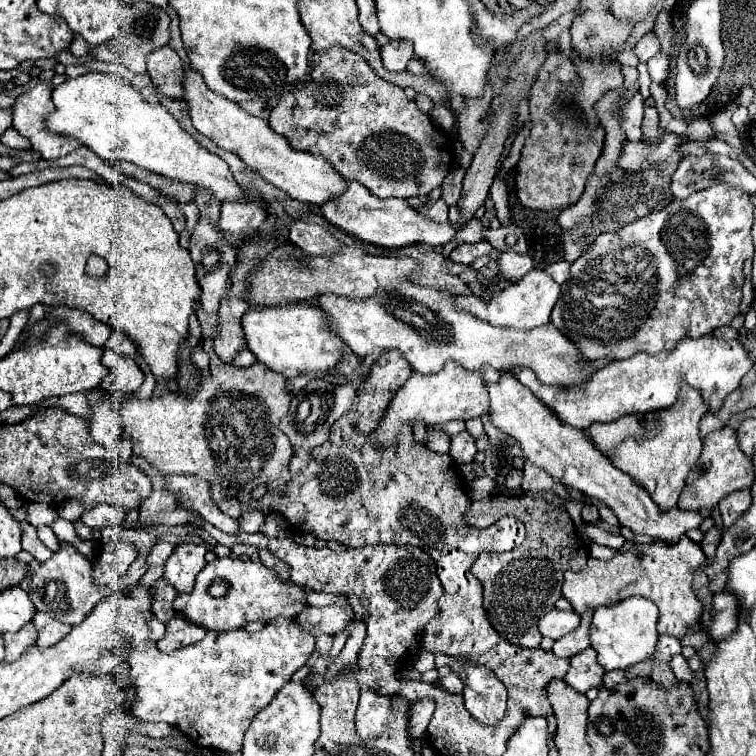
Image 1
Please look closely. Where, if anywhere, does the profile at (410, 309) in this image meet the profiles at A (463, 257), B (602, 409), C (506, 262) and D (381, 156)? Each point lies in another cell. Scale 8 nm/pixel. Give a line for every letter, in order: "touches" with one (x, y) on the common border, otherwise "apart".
A: apart
B: touches (547, 383)
C: apart
D: apart

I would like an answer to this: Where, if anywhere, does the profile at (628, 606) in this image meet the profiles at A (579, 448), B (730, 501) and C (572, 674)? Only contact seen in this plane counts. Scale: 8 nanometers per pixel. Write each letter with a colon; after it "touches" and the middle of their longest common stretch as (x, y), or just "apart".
A: apart
B: apart
C: touches (596, 659)

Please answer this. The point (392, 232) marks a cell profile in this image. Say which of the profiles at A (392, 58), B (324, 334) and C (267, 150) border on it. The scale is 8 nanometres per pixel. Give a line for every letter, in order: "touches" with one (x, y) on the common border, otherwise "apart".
A: apart
B: apart
C: touches (337, 195)

